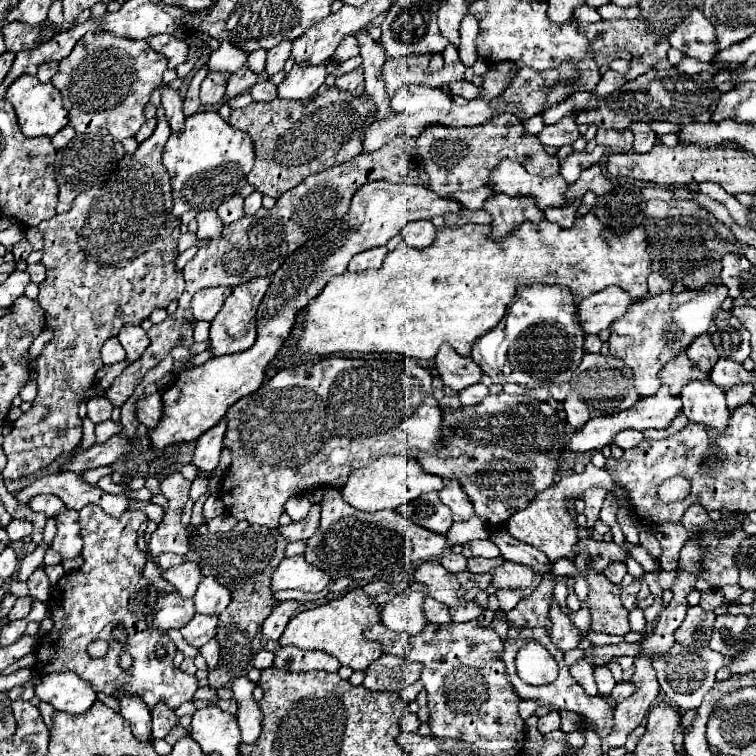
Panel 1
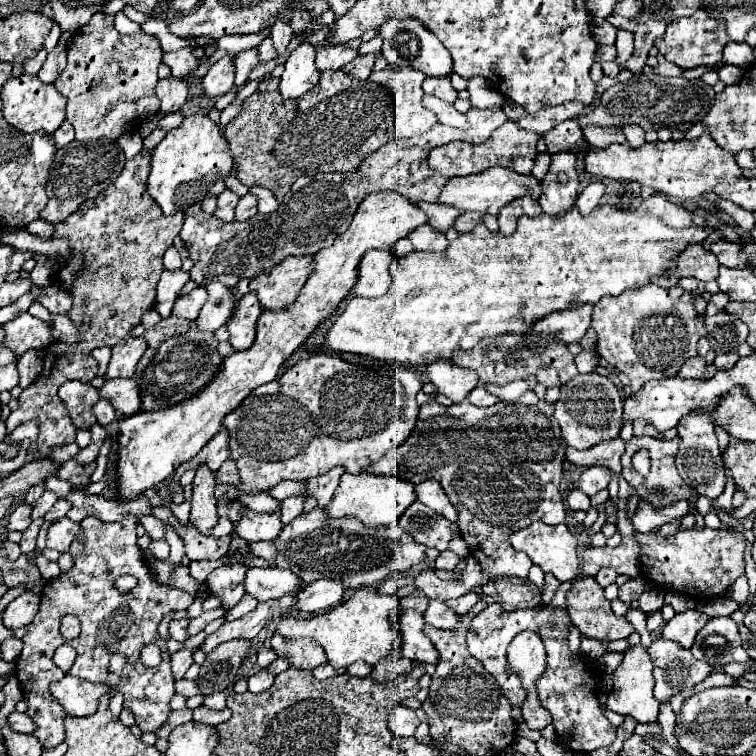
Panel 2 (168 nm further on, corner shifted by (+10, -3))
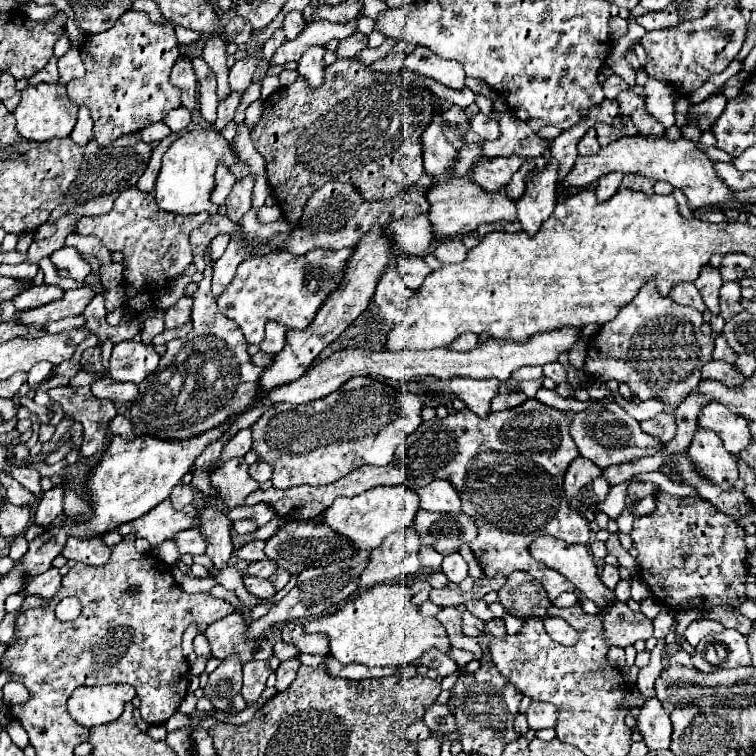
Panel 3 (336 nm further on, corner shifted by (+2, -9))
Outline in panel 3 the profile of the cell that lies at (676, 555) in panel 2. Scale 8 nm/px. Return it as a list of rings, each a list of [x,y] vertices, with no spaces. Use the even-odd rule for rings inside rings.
[[[667,492],[657,494],[657,510],[651,516],[641,516],[635,520],[631,530],[633,546],[637,548],[641,578],[649,584],[655,598],[679,608],[695,606],[699,610],[709,610],[715,606],[737,608],[745,600],[745,578],[747,578],[747,546],[745,530],[735,524],[733,518],[717,512],[713,504],[701,498],[679,498]]]

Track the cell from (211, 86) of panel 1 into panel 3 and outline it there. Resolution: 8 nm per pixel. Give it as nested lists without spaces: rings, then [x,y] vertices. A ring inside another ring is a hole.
[[[247,56],[245,60],[237,60],[233,68],[229,68],[229,90],[231,92],[243,92],[253,80],[253,74],[257,70],[257,58]]]

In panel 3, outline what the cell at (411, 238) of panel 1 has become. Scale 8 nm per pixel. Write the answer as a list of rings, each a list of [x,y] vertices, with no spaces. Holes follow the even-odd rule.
[[[443,240],[435,248],[435,256],[439,262],[461,262],[467,256],[467,248],[461,244],[461,240]]]

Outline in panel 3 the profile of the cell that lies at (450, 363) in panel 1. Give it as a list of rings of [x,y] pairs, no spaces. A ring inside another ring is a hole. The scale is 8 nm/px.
[[[457,376],[457,378],[449,378],[447,384],[449,384],[449,390],[459,400],[463,400],[467,408],[479,418],[485,418],[491,412],[489,402],[499,390],[499,380],[493,380],[493,378],[491,380],[469,380],[469,378]]]

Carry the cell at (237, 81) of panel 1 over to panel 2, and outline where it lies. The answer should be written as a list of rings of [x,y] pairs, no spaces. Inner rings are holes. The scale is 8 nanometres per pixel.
[[[249,48],[249,50],[243,50],[235,56],[235,68],[237,68],[237,74],[235,74],[235,88],[241,88],[247,84],[247,76],[249,72],[259,64],[259,58],[257,58],[257,48]]]

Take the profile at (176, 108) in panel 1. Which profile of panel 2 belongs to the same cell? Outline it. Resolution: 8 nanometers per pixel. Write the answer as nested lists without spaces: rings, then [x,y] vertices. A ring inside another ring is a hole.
[[[167,76],[157,84],[157,96],[161,100],[161,112],[177,112],[187,100],[187,82],[183,78]]]

